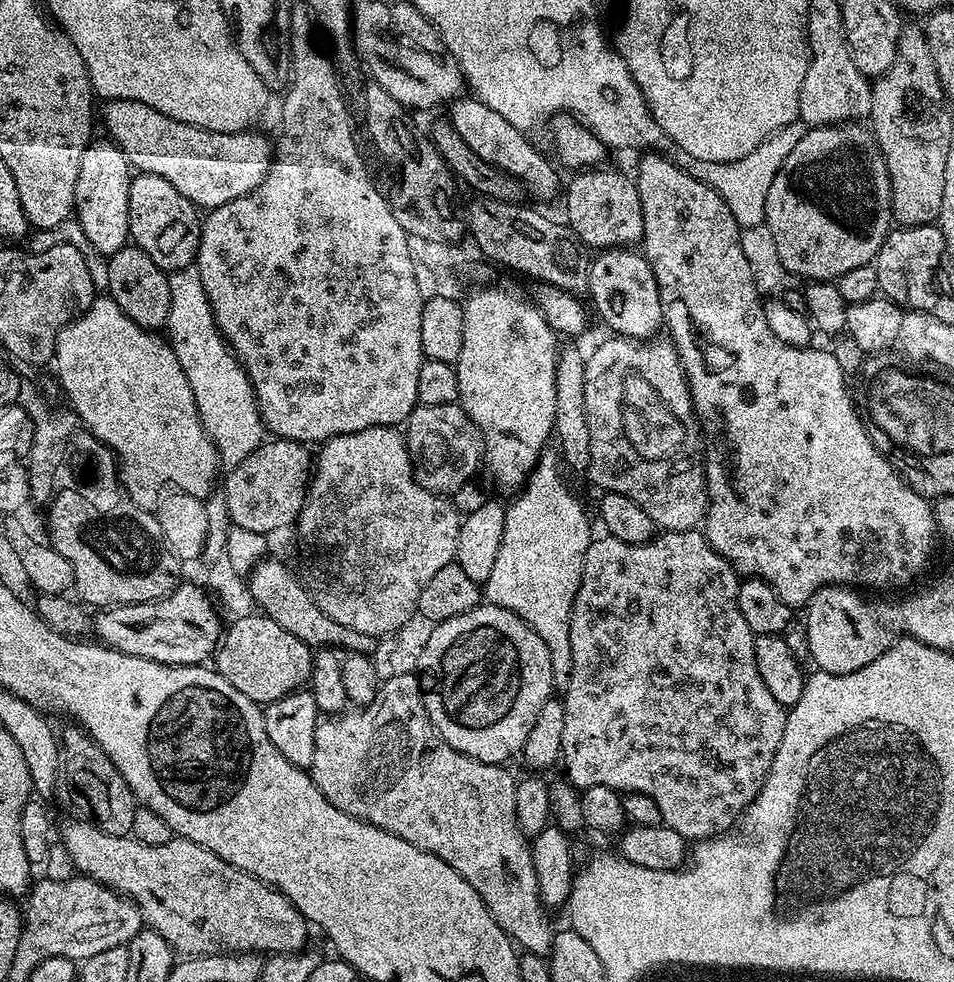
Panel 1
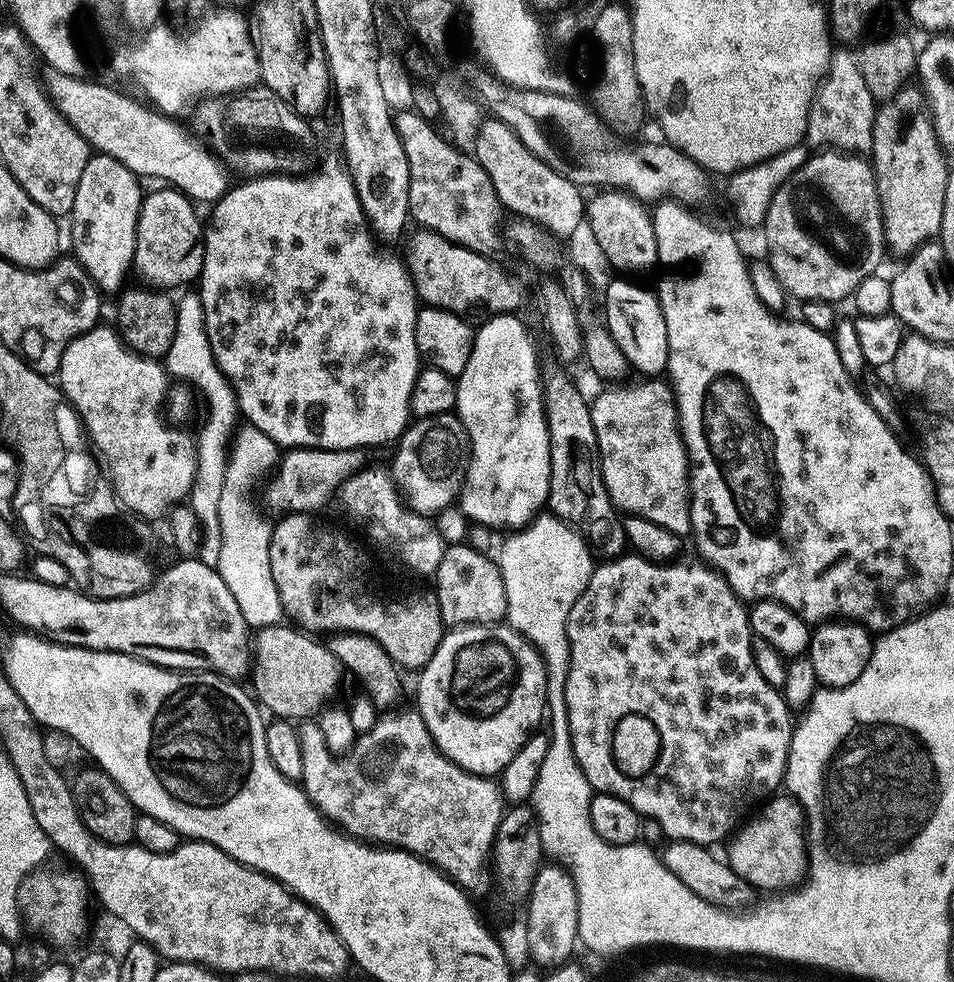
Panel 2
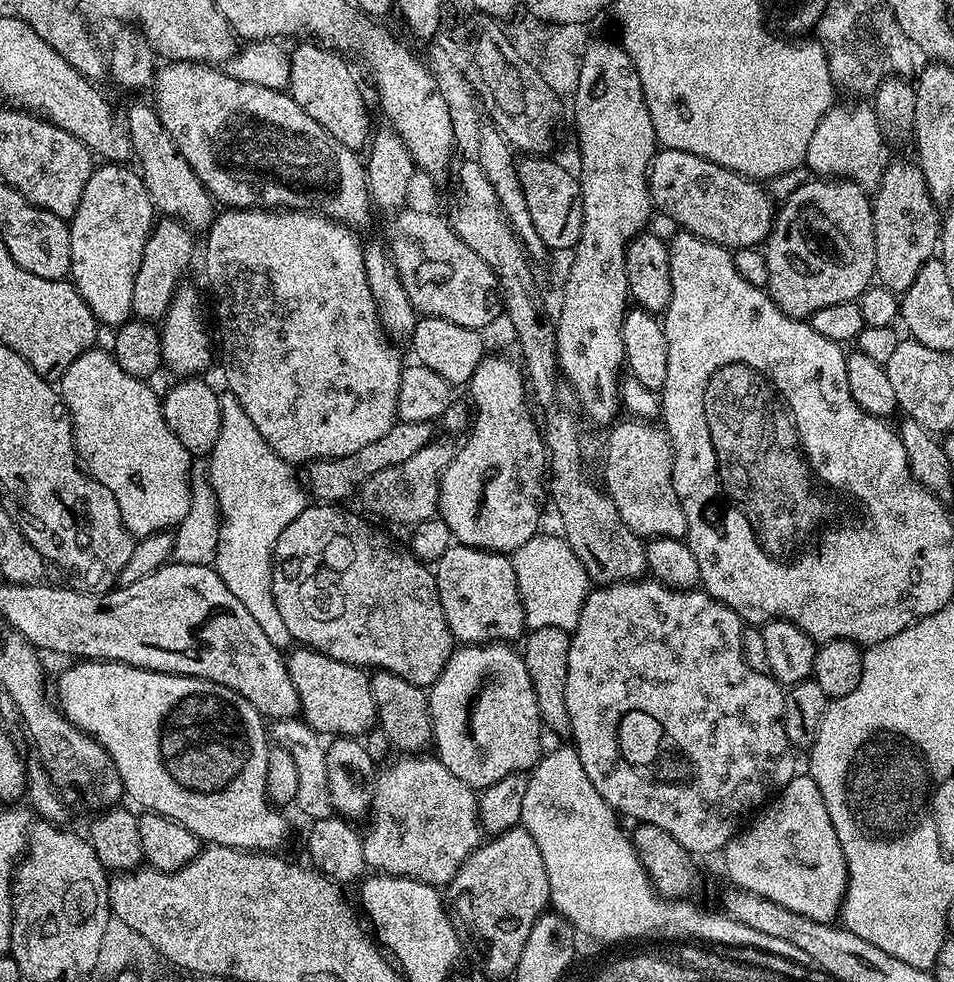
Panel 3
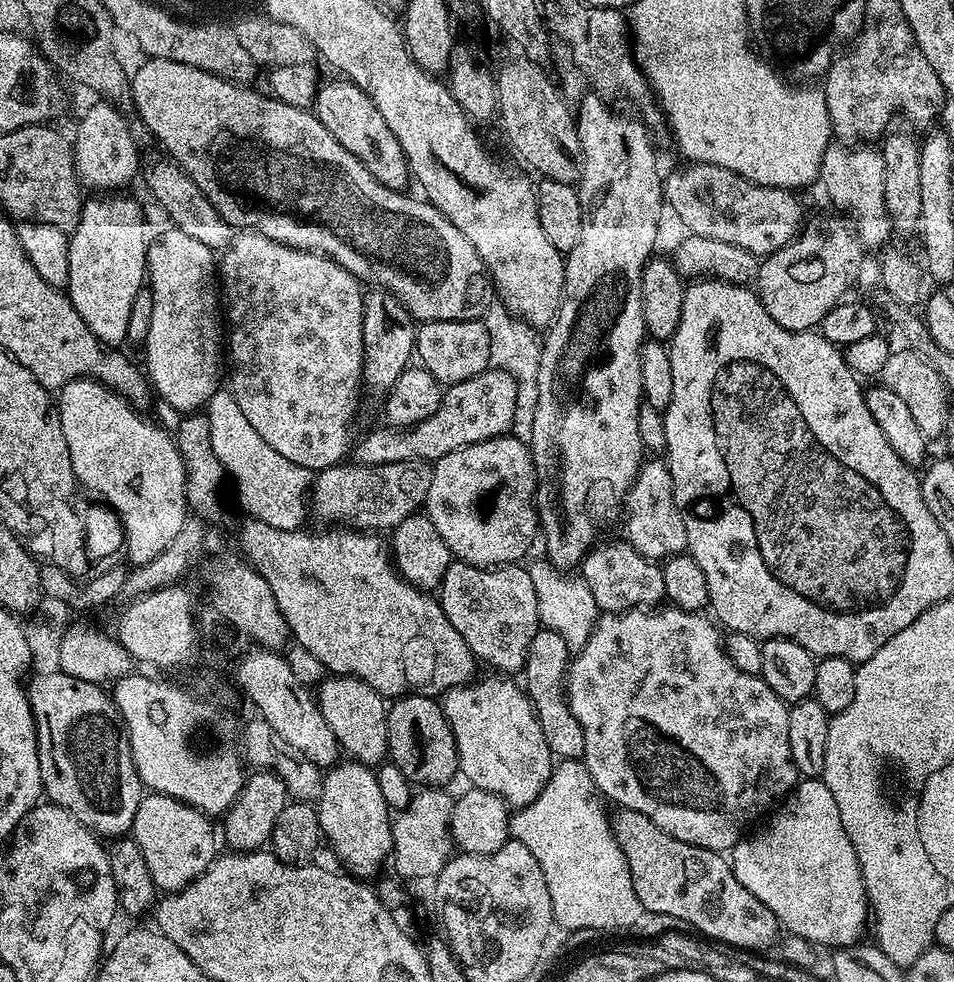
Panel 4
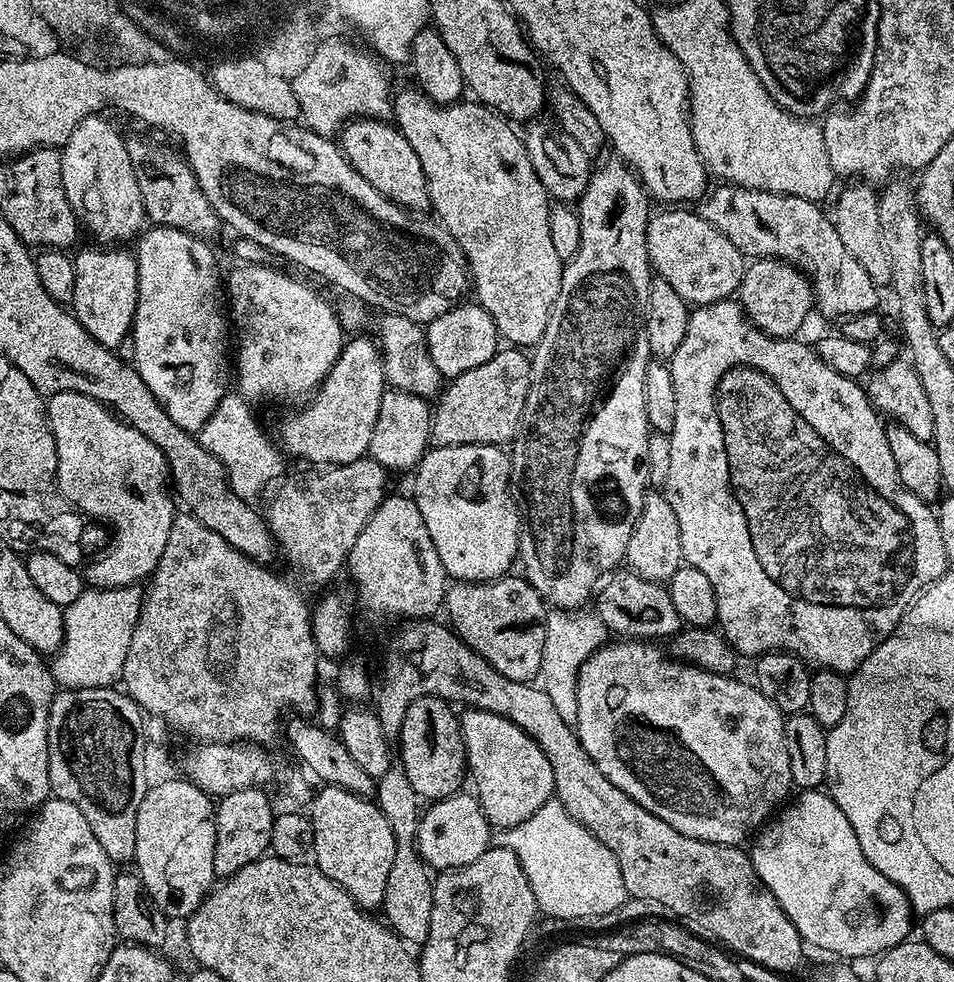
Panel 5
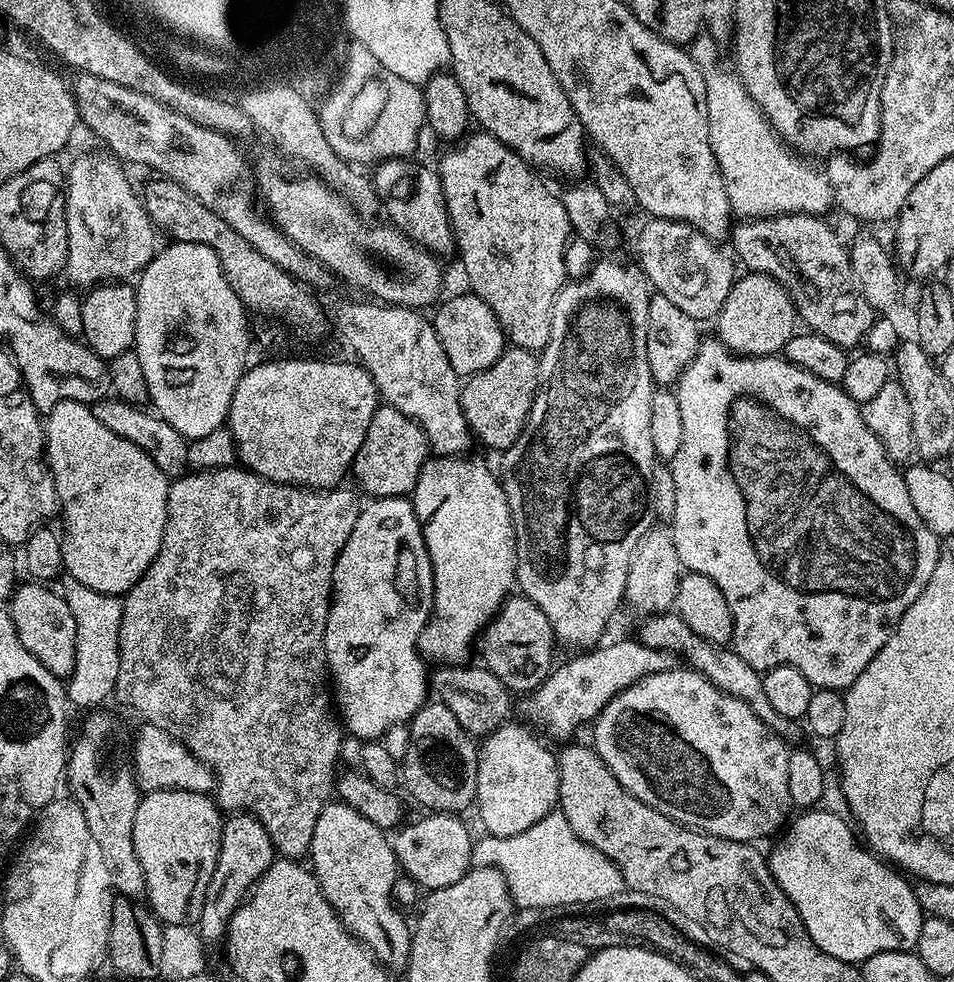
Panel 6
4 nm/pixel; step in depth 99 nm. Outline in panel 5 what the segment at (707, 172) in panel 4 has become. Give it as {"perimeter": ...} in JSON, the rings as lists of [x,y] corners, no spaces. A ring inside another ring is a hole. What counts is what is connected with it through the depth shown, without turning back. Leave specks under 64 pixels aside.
{"perimeter":[[[727,182],[713,187],[699,201],[698,213],[733,242],[745,258],[784,260],[799,268],[812,282],[815,307],[835,322],[877,311],[881,289],[858,266],[858,258],[842,246],[835,223],[814,200],[787,196],[785,192],[763,192],[760,188],[737,188]]]}

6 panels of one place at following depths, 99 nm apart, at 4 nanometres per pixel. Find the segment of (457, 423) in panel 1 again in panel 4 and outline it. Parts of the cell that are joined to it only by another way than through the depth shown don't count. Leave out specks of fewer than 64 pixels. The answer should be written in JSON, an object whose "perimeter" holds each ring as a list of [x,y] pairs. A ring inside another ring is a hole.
{"perimeter":[[[419,460],[390,462],[389,464],[357,464],[341,462],[321,468],[315,473],[310,489],[310,512],[320,520],[333,520],[333,525],[357,530],[393,530],[405,518],[424,508],[424,499],[430,490],[431,467]]]}

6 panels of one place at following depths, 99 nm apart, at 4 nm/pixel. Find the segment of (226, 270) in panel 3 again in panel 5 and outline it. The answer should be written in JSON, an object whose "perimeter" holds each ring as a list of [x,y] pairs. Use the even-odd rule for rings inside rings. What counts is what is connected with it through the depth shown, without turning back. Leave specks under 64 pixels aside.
{"perimeter":[[[241,263],[236,267],[226,276],[226,308],[234,329],[235,387],[249,402],[311,397],[346,343],[337,309],[318,289],[277,266]]]}

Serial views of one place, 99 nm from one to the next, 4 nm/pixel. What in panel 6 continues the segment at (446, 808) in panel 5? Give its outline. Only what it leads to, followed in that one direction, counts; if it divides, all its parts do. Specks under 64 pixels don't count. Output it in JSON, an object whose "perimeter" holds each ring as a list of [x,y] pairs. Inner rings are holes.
{"perimeter":[[[434,812],[424,814],[413,824],[405,823],[391,837],[399,871],[424,890],[454,886],[454,882],[458,882],[458,878],[465,876],[472,867],[474,836],[468,833],[467,826],[460,819],[451,812]]]}

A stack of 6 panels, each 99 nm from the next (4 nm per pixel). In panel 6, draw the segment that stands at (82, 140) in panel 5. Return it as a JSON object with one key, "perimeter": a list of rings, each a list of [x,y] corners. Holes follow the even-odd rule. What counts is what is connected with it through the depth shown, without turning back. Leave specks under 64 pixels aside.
{"perimeter":[[[99,151],[82,153],[66,168],[64,217],[68,235],[68,257],[63,275],[68,276],[69,282],[73,284],[69,285],[76,290],[91,290],[109,282],[128,282],[139,277],[162,244],[156,223],[151,220],[150,214],[144,208],[141,193],[137,189],[136,192],[132,189],[132,184],[124,173],[125,165],[111,152]]]}

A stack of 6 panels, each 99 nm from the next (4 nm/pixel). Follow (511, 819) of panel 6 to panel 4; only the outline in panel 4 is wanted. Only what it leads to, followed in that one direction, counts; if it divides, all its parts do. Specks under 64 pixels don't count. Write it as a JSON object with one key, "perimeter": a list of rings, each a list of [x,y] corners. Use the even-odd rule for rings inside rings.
{"perimeter":[[[481,675],[475,682],[459,684],[442,696],[442,707],[450,722],[452,737],[456,739],[456,753],[460,759],[458,772],[469,780],[467,783],[471,787],[481,788],[503,798],[509,809],[524,808],[534,802],[534,798],[538,798],[542,792],[542,786],[546,786],[554,767],[554,755],[546,744],[536,711],[525,689],[519,683],[516,685],[512,681],[515,679],[507,675],[488,675],[492,676]]]}

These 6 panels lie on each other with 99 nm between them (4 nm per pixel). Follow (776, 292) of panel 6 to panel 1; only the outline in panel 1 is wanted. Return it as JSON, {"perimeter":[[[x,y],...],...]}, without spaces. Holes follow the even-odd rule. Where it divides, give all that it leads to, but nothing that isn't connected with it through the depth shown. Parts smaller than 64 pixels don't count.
{"perimeter":[[[860,122],[808,128],[770,185],[763,223],[774,236],[782,265],[804,282],[835,282],[858,266],[872,264],[894,224],[892,187],[876,137]]]}

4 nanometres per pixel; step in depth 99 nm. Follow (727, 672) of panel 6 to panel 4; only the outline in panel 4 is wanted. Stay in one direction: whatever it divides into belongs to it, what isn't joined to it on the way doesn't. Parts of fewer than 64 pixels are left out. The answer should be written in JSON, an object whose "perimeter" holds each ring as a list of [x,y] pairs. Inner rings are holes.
{"perimeter":[[[627,539],[612,540],[609,544],[597,543],[588,549],[578,565],[579,575],[586,582],[590,594],[594,594],[601,613],[644,610],[656,606],[665,599],[664,569],[657,561],[648,560]]]}

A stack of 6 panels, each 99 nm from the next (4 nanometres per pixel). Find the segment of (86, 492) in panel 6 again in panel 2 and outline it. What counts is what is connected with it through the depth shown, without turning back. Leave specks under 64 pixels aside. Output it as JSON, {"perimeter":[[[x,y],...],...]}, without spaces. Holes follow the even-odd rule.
{"perimeter":[[[97,326],[83,332],[78,338],[74,338],[66,346],[66,350],[62,354],[62,362],[60,363],[60,370],[58,373],[58,387],[64,393],[64,399],[76,409],[76,415],[80,417],[80,423],[83,431],[92,439],[91,447],[97,448],[99,459],[102,461],[103,467],[108,470],[108,476],[112,479],[110,482],[111,491],[115,493],[117,499],[121,501],[132,512],[143,516],[145,518],[153,518],[152,516],[163,517],[165,513],[172,508],[173,505],[179,505],[181,501],[187,497],[188,492],[192,489],[194,482],[194,474],[196,473],[196,445],[191,435],[187,436],[183,432],[184,428],[180,426],[173,426],[166,419],[165,413],[162,409],[165,407],[165,397],[168,395],[170,387],[170,377],[161,361],[159,359],[152,359],[149,356],[142,356],[135,351],[135,349],[128,347],[125,344],[123,337],[115,327],[104,328],[105,326]]]}

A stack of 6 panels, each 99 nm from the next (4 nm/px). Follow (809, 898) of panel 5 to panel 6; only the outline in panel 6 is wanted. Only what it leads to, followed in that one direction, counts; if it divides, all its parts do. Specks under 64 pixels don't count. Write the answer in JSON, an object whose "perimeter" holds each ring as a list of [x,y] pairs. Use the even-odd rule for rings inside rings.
{"perimeter":[[[801,811],[800,817],[787,825],[784,838],[768,854],[771,873],[798,910],[808,937],[824,953],[851,965],[862,964],[874,954],[915,949],[926,916],[913,885],[895,867],[880,859],[865,845],[860,846],[859,837],[852,833],[851,823],[848,825],[836,812],[820,811]]]}

